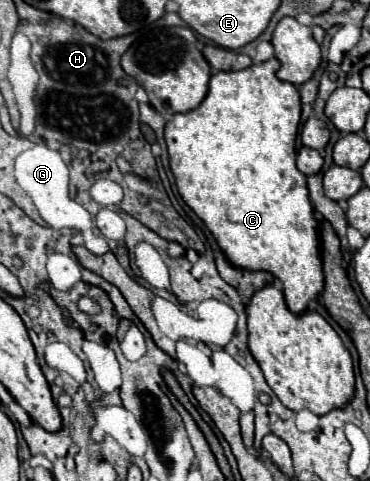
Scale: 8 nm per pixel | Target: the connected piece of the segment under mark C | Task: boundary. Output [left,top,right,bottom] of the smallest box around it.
[165,59,325,315]

